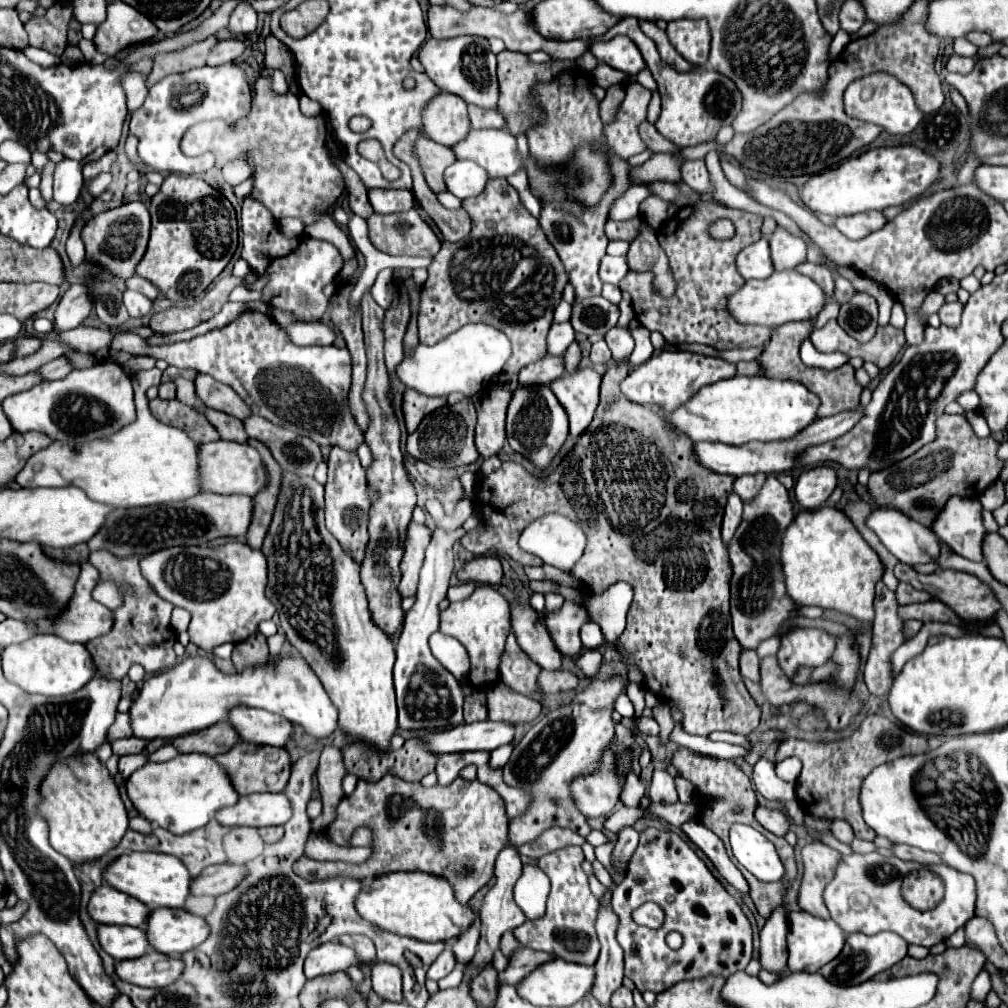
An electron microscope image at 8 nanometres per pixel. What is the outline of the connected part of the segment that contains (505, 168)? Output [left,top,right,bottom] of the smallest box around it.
[451,128,521,178]

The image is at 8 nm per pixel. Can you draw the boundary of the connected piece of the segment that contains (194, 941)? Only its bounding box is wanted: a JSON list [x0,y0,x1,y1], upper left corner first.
[147,908,209,956]

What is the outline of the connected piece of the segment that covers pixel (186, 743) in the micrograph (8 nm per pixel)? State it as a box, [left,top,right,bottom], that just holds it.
[173,722,239,756]

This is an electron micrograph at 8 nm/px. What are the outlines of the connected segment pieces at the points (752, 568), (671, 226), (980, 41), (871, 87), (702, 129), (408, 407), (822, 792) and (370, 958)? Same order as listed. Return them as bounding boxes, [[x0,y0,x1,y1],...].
[[729,476,799,648],[621,204,773,350],[967,32,993,48],[843,72,923,134],[599,18,741,148],[403,390,445,434],[775,714,929,840],[341,936,375,966]]

